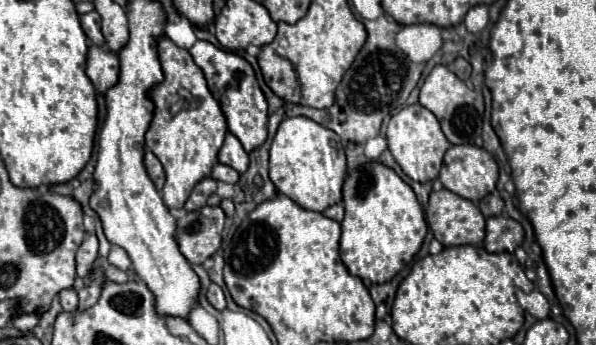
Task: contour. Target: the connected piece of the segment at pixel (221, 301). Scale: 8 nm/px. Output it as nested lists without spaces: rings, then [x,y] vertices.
[[[212,283],[212,285],[208,287],[206,297],[208,297],[208,301],[210,301],[210,305],[212,305],[214,309],[218,309],[218,311],[224,311],[224,309],[226,309],[224,293],[222,293],[222,289],[220,289],[216,283]]]

